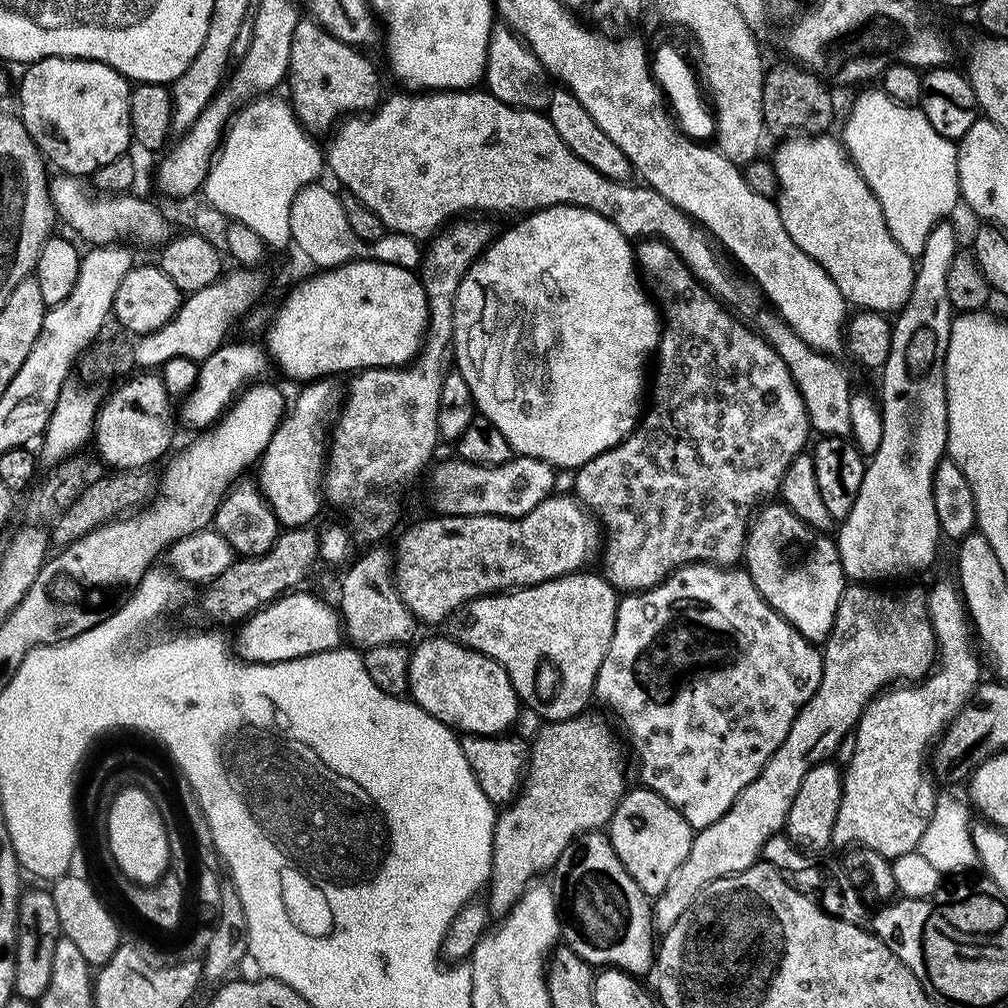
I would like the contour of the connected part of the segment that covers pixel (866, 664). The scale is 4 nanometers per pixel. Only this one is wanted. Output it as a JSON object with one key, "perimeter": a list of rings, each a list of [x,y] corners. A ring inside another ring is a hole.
{"perimeter":[[[852,582],[845,587],[838,602],[838,614],[834,618],[832,633],[822,644],[824,665],[817,692],[802,706],[786,738],[762,766],[758,778],[754,778],[754,782],[746,785],[738,798],[734,798],[734,806],[730,806],[730,810],[726,810],[726,814],[722,814],[718,822],[699,829],[693,835],[686,862],[682,862],[674,878],[670,878],[666,890],[662,890],[662,894],[655,897],[652,904],[652,922],[657,933],[668,932],[670,926],[674,926],[678,918],[682,918],[692,899],[710,882],[738,874],[761,859],[766,842],[772,836],[783,833],[786,814],[790,814],[790,805],[794,803],[794,794],[798,794],[798,786],[802,786],[802,778],[806,778],[815,764],[823,764],[832,758],[839,750],[840,743],[853,735],[860,715],[875,696],[879,696],[889,686],[896,686],[901,682],[919,682],[931,673],[938,659],[938,649],[932,620],[928,617],[927,591],[922,587],[908,588],[900,593],[883,592],[876,587],[880,586],[869,586],[864,582]]]}

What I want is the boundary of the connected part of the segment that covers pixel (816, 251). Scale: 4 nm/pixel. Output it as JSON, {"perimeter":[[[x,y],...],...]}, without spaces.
{"perimeter":[[[792,134],[789,137],[770,156],[778,178],[778,207],[786,234],[790,234],[796,245],[810,254],[814,262],[821,264],[830,278],[834,278],[834,286],[842,290],[849,305],[883,314],[899,312],[910,298],[916,264],[913,257],[908,256],[891,236],[878,198],[871,192],[870,186],[849,159],[843,143],[835,135]]]}

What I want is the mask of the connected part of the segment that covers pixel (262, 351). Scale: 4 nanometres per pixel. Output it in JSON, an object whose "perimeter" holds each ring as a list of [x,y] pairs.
{"perimeter":[[[263,343],[221,344],[218,350],[214,350],[214,354],[210,354],[210,358],[199,361],[198,378],[188,395],[183,397],[181,404],[184,405],[181,408],[179,405],[178,408],[179,423],[183,427],[185,424],[188,428],[196,428],[195,430],[211,428],[249,385],[254,385],[267,377],[264,375],[268,372],[268,364],[270,368],[270,357]]]}

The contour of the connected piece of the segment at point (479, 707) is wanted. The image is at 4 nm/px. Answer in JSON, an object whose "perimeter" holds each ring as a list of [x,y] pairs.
{"perimeter":[[[432,636],[411,649],[408,692],[412,703],[460,734],[499,736],[507,733],[516,715],[522,712],[522,705],[506,670],[502,670],[494,658],[444,636]]]}

